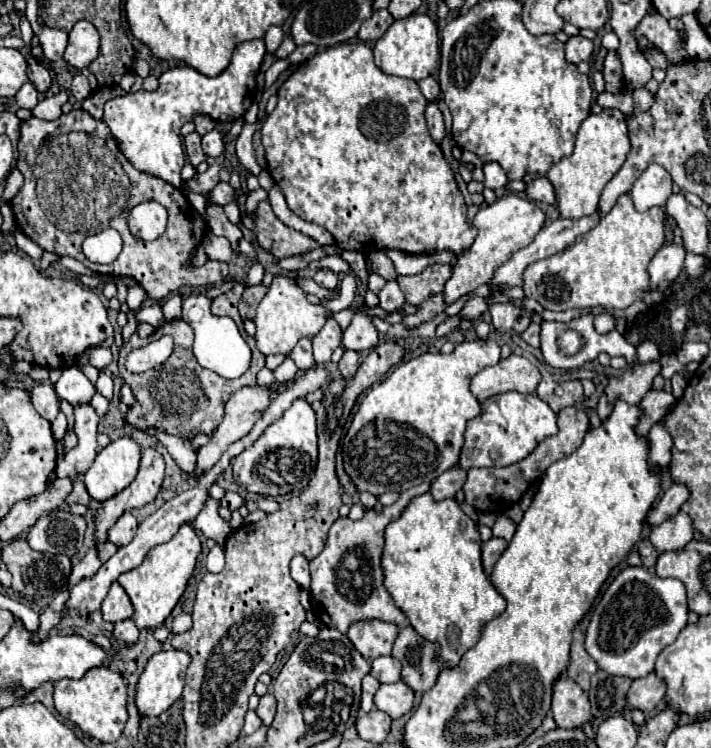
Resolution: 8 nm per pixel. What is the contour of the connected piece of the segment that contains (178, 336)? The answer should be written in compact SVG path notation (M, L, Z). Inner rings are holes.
M236 284L230 292L220 294L216 298L216 306L214 306L214 314L216 316L230 316L238 324L240 334L244 334L244 340L252 348L252 364L246 370L246 374L242 374L236 380L220 378L216 372L200 368L200 364L196 362L196 358L192 354L192 338L194 338L192 326L186 324L184 320L166 322L160 328L156 328L156 332L150 334L148 338L140 338L138 334L132 334L132 338L120 348L120 354L118 354L120 376L124 378L124 382L128 382L128 386L132 388L134 400L136 400L134 406L130 406L128 412L126 412L126 416L124 416L124 420L126 420L128 426L132 426L136 430L156 428L156 430L162 430L166 434L178 436L182 440L192 440L196 434L210 434L212 430L216 430L216 426L224 418L224 404L228 402L228 398L236 390L240 390L242 386L246 386L248 382L256 382L258 370L264 368L264 354L260 354L260 350L256 350L254 338L250 338L244 332L244 324L242 324L242 318L238 314L238 300L240 300L242 292L244 292L244 284ZM164 334L168 334L168 336L174 338L174 352L172 352L172 356L164 364L160 364L160 366L156 366L156 368L152 368L148 372L142 372L142 374L132 374L132 372L128 372L124 368L124 360L130 354L130 350L146 346L146 344L158 340Z

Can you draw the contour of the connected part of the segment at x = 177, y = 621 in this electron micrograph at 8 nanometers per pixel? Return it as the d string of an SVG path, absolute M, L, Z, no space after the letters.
M180 614L180 616L174 618L172 632L174 632L174 634L182 634L182 632L186 632L190 626L192 626L192 616L190 616L190 614Z

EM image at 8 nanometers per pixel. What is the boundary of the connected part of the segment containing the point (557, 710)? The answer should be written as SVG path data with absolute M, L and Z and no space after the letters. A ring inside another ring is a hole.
M568 676L554 684L552 714L560 728L582 728L584 722L592 722L588 694Z

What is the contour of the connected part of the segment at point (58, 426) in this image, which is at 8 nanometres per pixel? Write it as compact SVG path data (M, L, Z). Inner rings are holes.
M62 411L58 413L54 422L51 423L51 428L53 436L57 441L63 439L67 430L67 419Z

